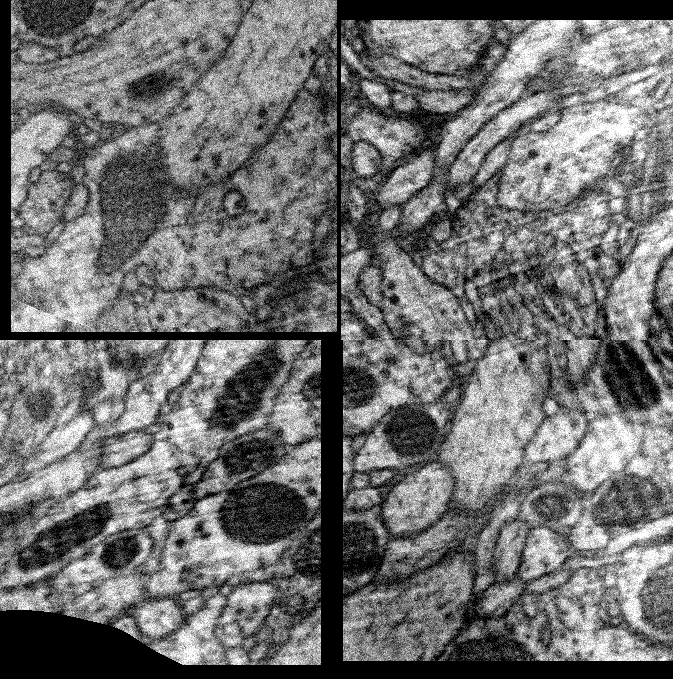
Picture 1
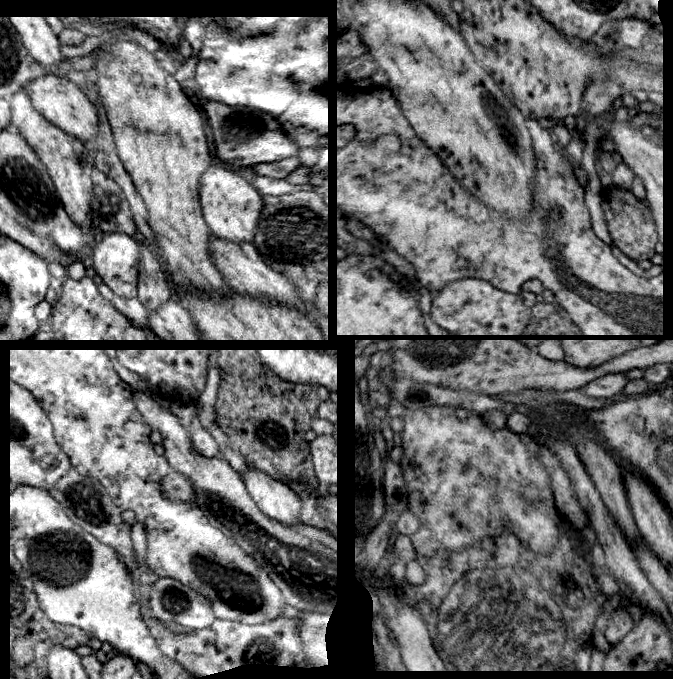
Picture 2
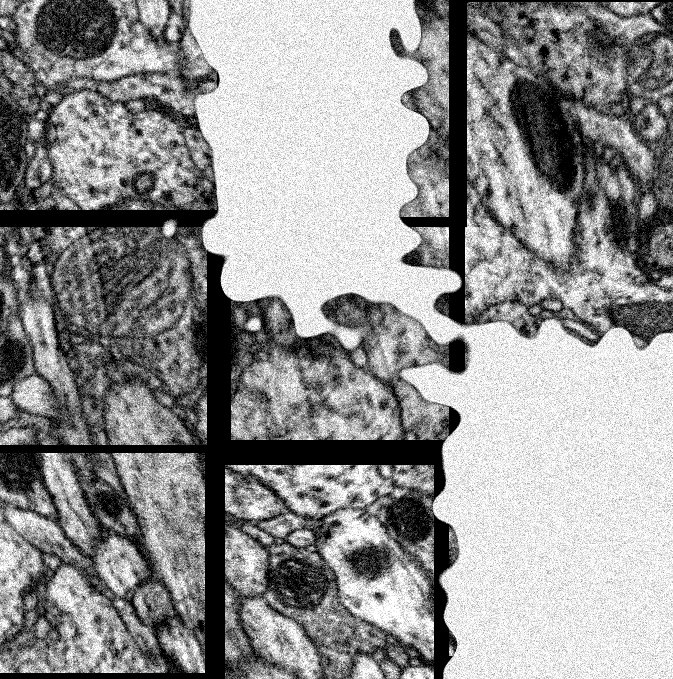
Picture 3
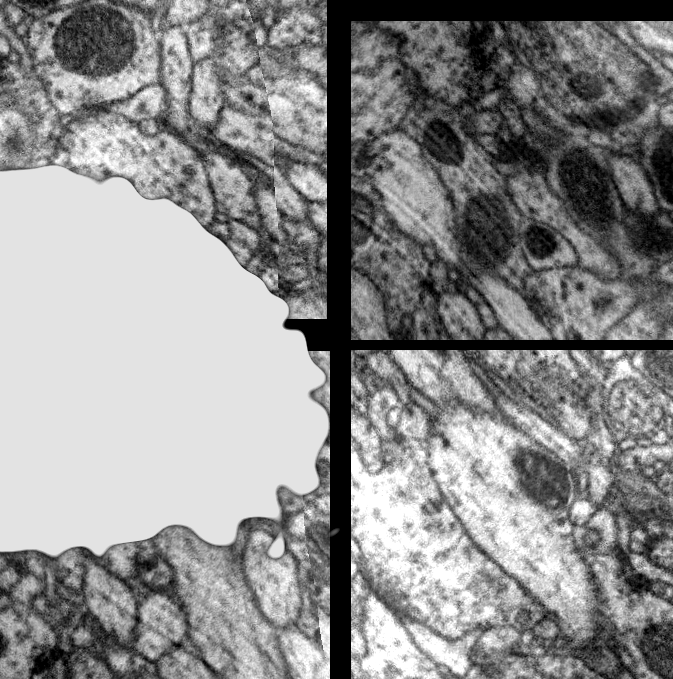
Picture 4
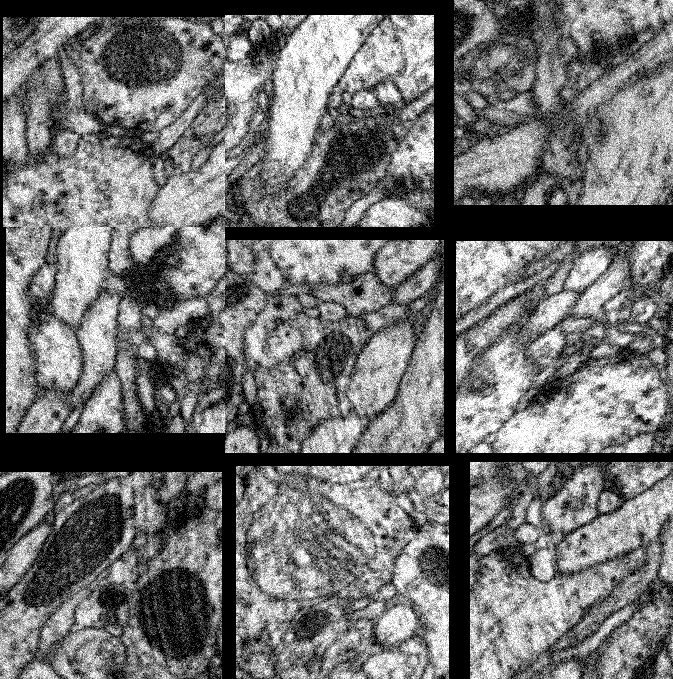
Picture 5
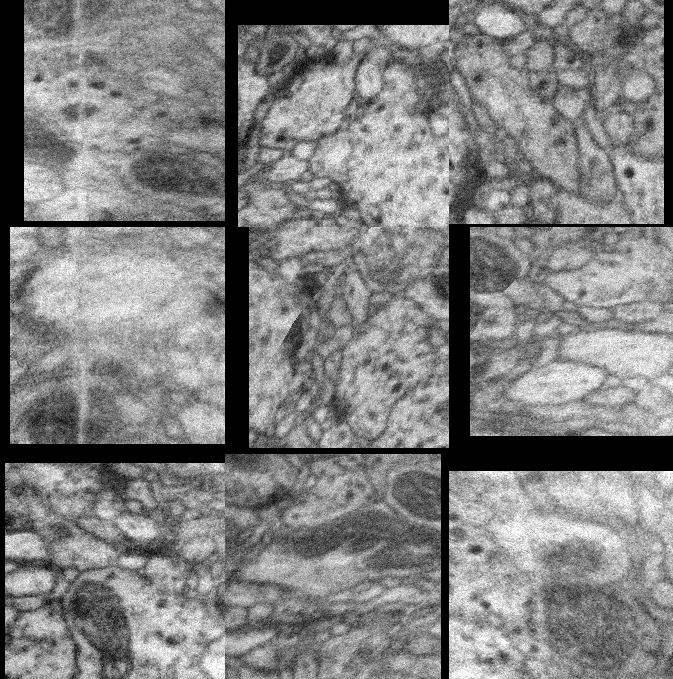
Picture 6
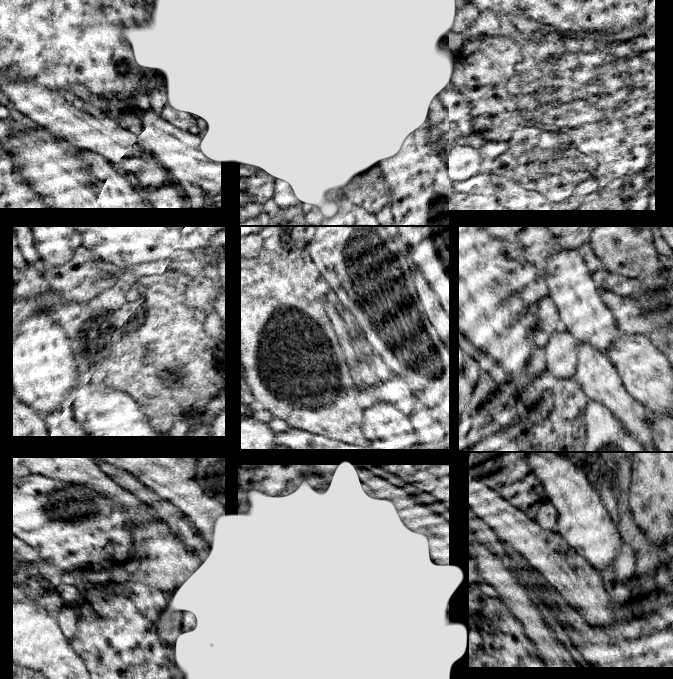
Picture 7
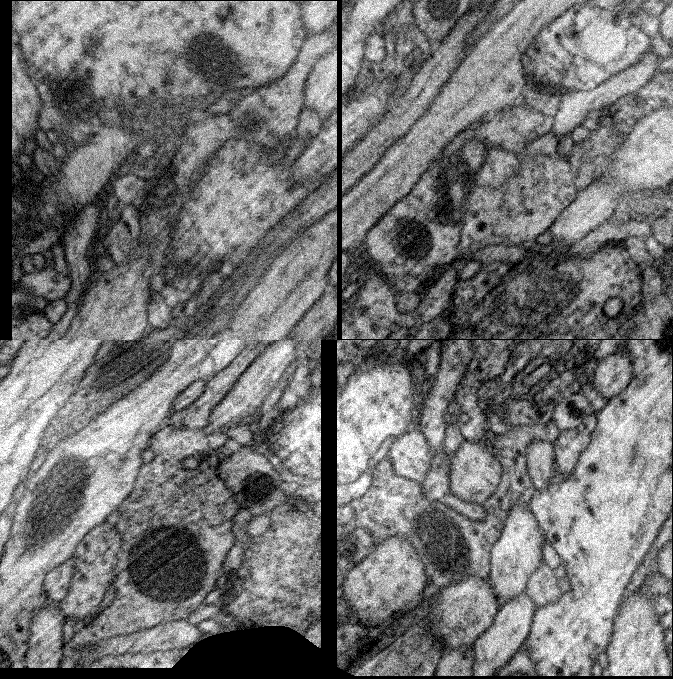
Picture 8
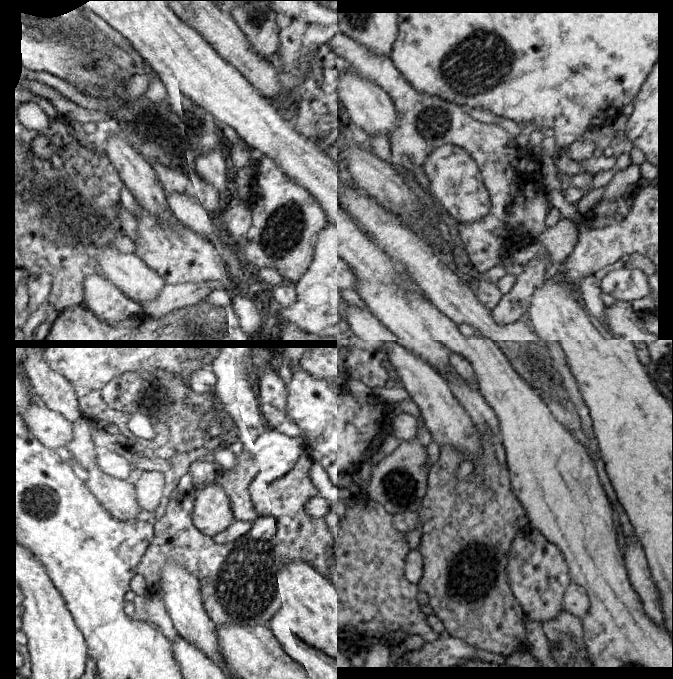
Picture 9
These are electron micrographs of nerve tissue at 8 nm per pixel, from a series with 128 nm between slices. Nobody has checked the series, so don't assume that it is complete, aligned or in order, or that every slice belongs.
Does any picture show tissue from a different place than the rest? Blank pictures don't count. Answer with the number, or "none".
6

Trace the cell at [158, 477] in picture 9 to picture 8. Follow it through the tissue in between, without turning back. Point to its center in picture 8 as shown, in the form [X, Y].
[539, 460]

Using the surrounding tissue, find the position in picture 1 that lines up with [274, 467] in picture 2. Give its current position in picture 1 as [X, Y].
[35, 434]

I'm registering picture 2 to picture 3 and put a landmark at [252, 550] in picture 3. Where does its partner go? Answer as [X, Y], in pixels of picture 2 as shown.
[249, 200]

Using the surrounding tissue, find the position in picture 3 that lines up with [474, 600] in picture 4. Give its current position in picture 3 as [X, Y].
[493, 270]

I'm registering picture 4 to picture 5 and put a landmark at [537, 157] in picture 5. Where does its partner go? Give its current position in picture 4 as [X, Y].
[612, 500]

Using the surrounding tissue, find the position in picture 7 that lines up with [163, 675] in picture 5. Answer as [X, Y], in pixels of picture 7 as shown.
[316, 430]

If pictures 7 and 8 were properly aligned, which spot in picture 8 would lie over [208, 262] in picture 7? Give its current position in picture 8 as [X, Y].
[262, 494]

